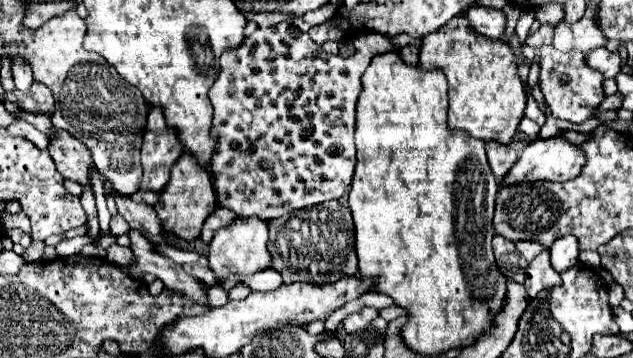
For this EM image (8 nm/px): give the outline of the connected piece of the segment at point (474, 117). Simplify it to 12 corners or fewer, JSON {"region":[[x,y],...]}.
{"region":[[454,17],[422,39],[448,127],[508,145],[526,93],[512,49]]}

